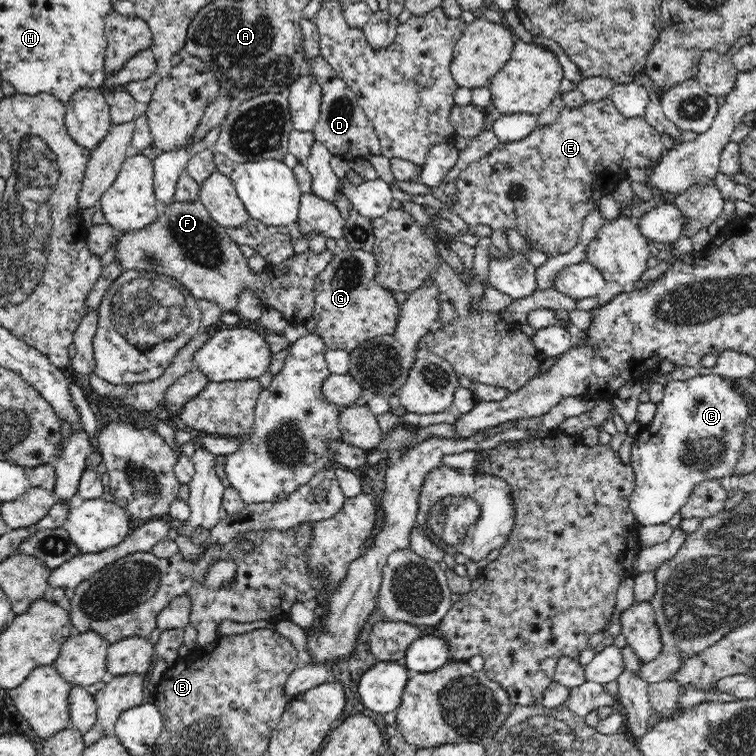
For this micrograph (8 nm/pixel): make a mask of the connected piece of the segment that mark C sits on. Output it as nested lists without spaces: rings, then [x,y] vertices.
[[[719,374],[698,375],[686,381],[665,384],[664,398],[657,405],[655,416],[645,426],[644,432],[635,437],[629,465],[635,472],[635,488],[630,497],[631,514],[640,527],[668,523],[688,502],[694,488],[704,480],[721,483],[723,478],[736,475],[736,464],[744,454],[748,420],[752,416],[746,393],[740,391],[735,379]]]

